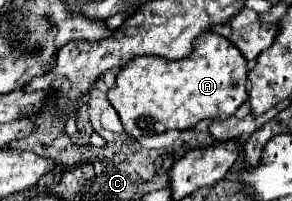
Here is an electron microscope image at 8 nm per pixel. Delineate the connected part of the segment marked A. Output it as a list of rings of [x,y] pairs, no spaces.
[[[207,31],[199,37],[197,47],[187,59],[167,61],[161,57],[137,57],[117,73],[117,83],[109,89],[109,101],[119,113],[123,129],[139,139],[141,135],[157,135],[169,129],[189,129],[201,119],[227,119],[235,115],[241,103],[247,101],[247,59],[229,43],[229,39]]]

